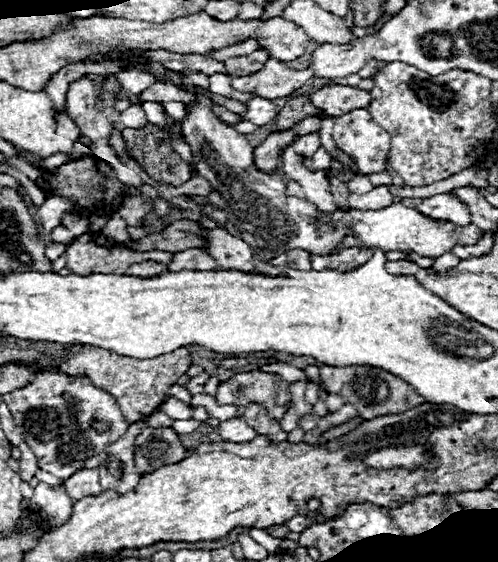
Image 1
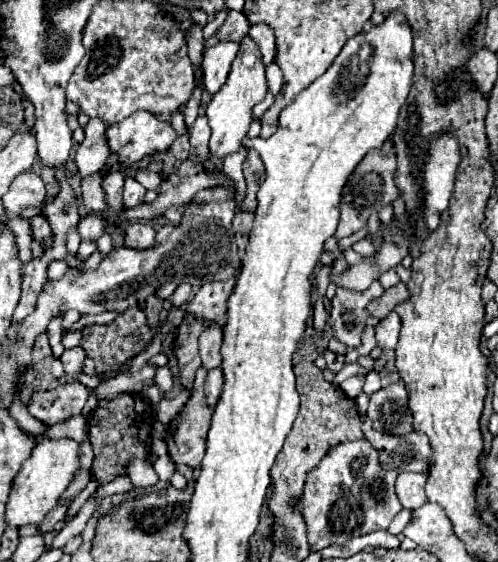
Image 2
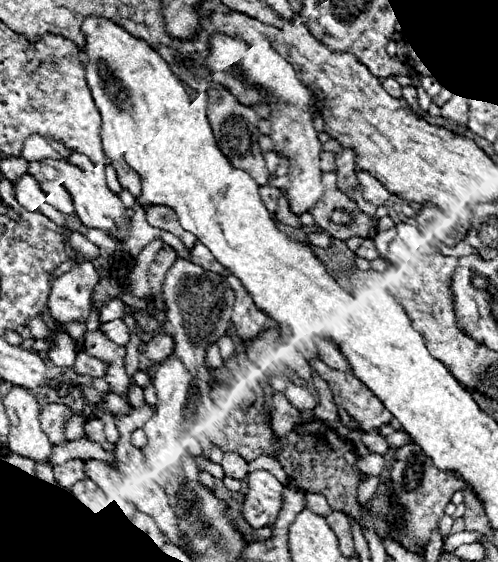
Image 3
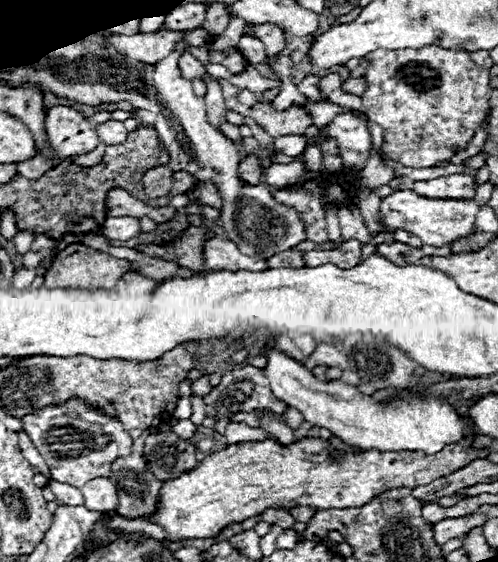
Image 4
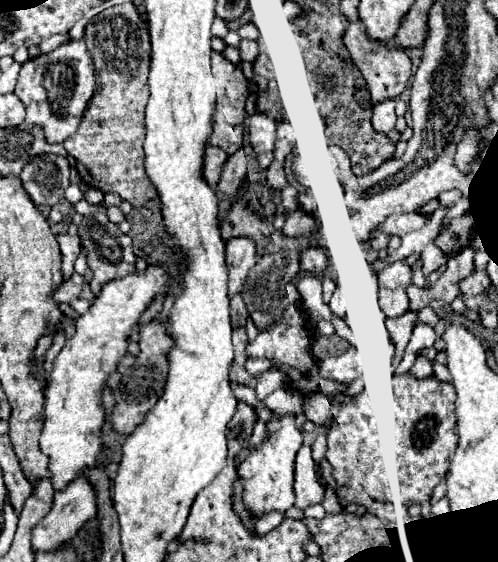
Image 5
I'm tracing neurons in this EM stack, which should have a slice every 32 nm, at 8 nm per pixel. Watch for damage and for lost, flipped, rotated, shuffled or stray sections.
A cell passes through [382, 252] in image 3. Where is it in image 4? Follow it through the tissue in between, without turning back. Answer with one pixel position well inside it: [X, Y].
[197, 404]

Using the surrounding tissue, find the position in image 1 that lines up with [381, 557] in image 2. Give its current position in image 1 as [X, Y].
[10, 466]

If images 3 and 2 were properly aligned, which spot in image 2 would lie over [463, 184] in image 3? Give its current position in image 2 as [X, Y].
[443, 404]

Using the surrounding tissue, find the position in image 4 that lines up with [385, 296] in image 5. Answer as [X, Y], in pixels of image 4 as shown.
[289, 126]

